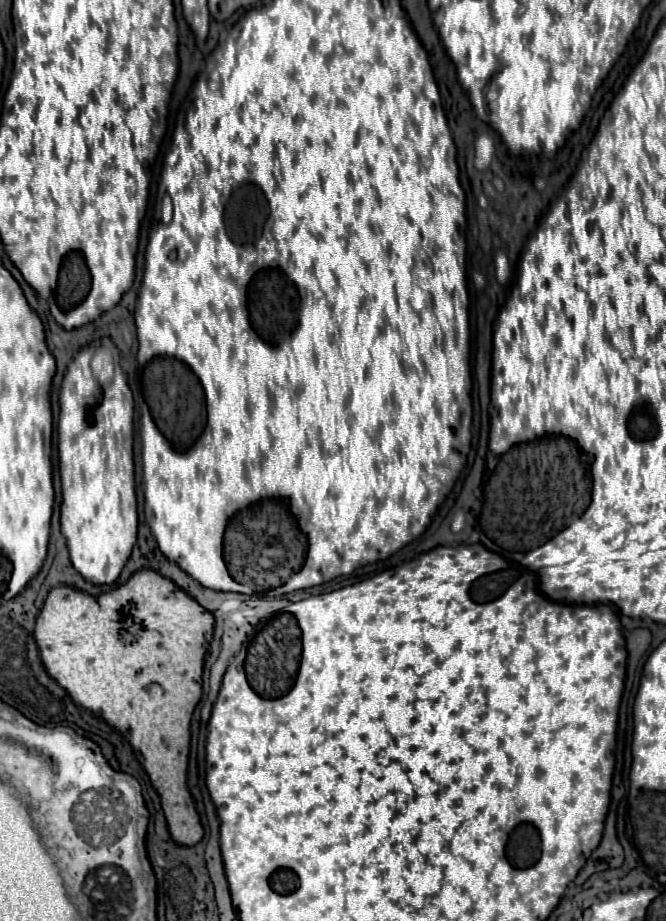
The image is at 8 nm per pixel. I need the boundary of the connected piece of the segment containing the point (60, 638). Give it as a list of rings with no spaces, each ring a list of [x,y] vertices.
[[[139,570],[127,584],[101,594],[99,600],[69,586],[53,588],[37,616],[33,634],[47,674],[67,690],[73,702],[97,714],[115,730],[131,734],[133,746],[145,758],[143,766],[149,780],[161,796],[171,838],[181,846],[195,846],[203,838],[203,826],[187,790],[189,722],[201,700],[203,658],[213,638],[213,614],[155,570]]]

